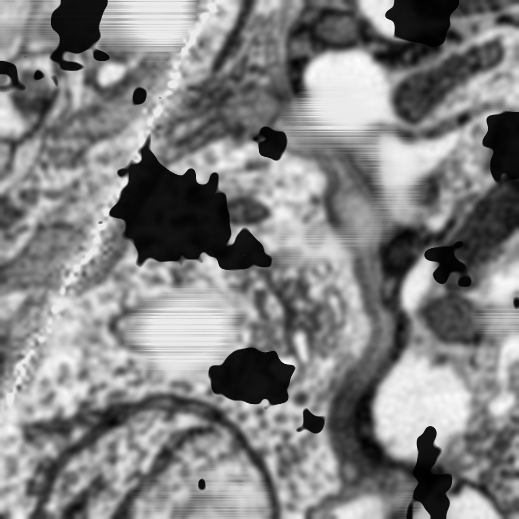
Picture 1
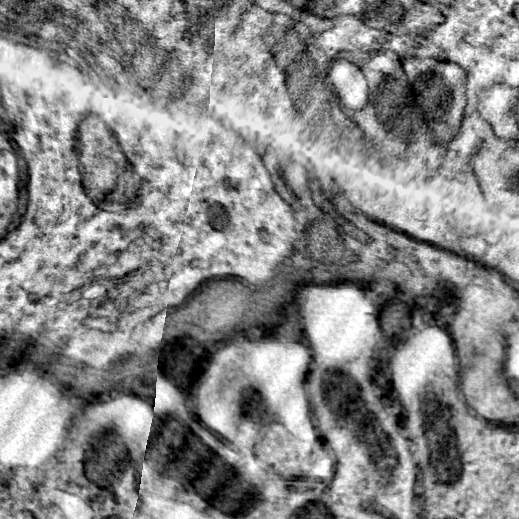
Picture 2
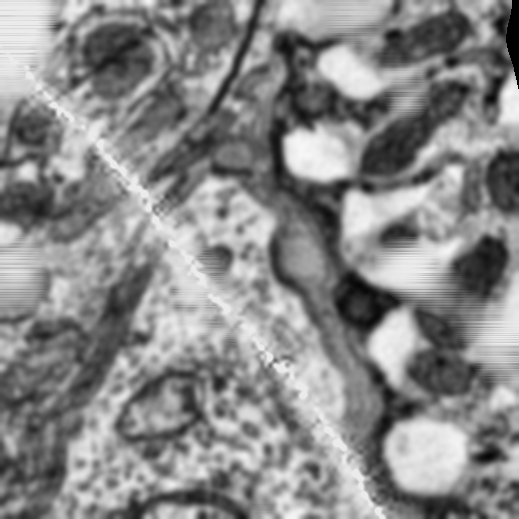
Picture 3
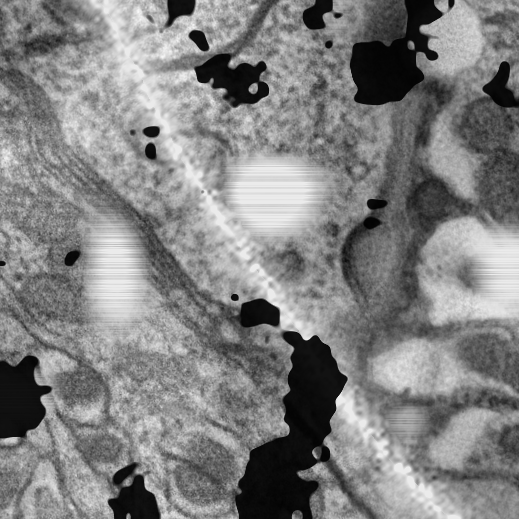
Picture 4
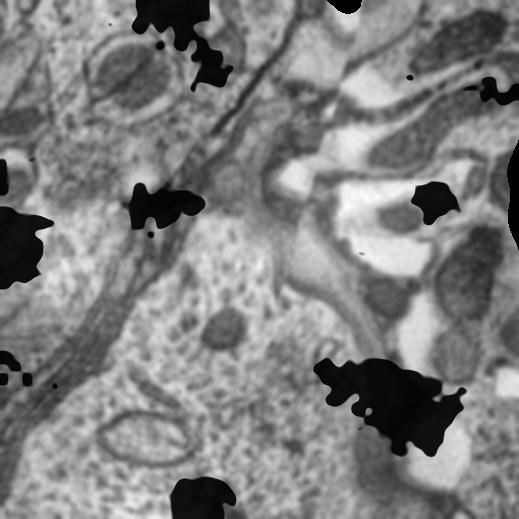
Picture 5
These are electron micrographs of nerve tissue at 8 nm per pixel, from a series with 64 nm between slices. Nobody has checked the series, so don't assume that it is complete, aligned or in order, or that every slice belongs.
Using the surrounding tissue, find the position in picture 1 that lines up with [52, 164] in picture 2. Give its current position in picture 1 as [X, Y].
[165, 374]

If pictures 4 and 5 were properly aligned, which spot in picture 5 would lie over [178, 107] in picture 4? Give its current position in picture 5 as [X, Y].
[152, 491]

